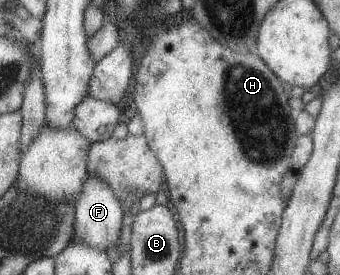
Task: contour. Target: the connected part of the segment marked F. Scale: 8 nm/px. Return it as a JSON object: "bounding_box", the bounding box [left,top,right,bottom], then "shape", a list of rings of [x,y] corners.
{"bounding_box":[74,176,122,252],"shape":[[[88,176],[74,205],[74,240],[104,252],[114,247],[119,240],[122,213],[120,203],[110,187],[99,178]]]}

